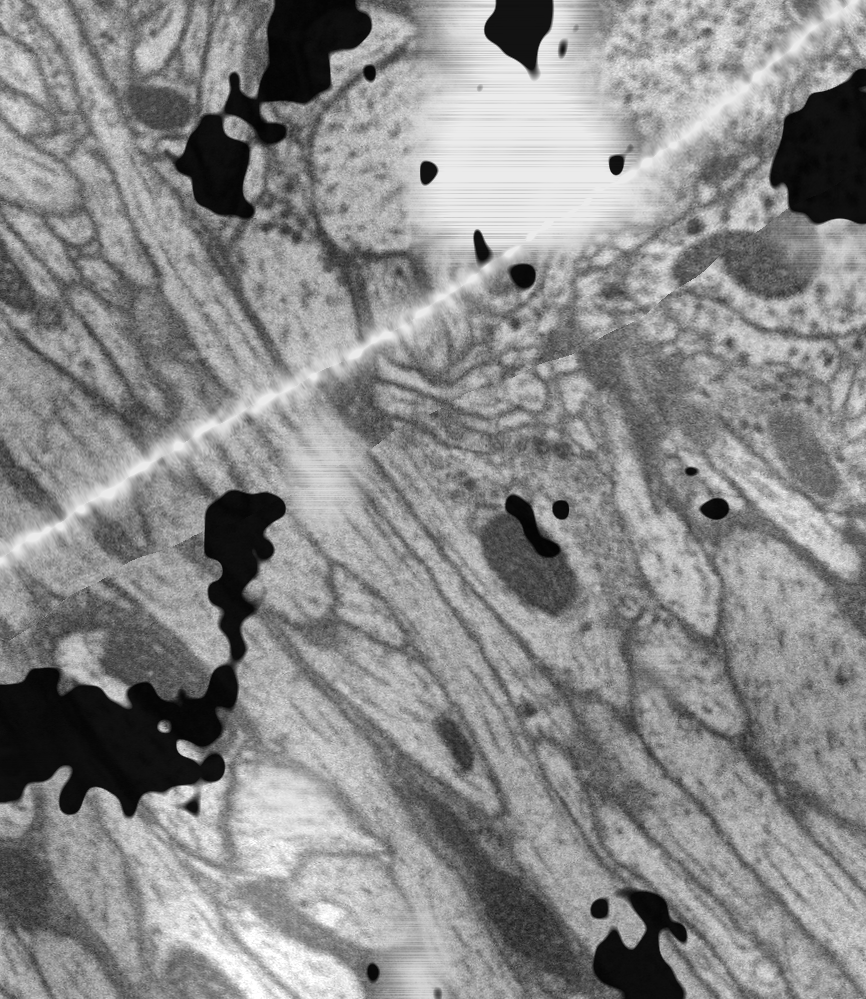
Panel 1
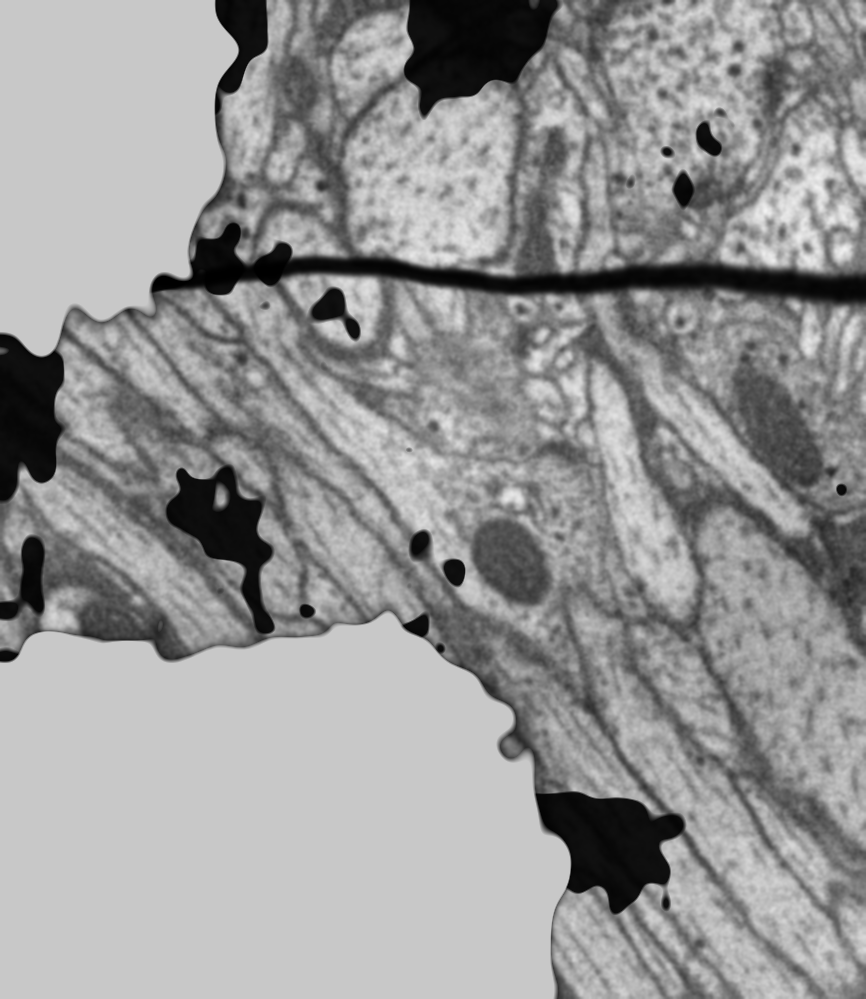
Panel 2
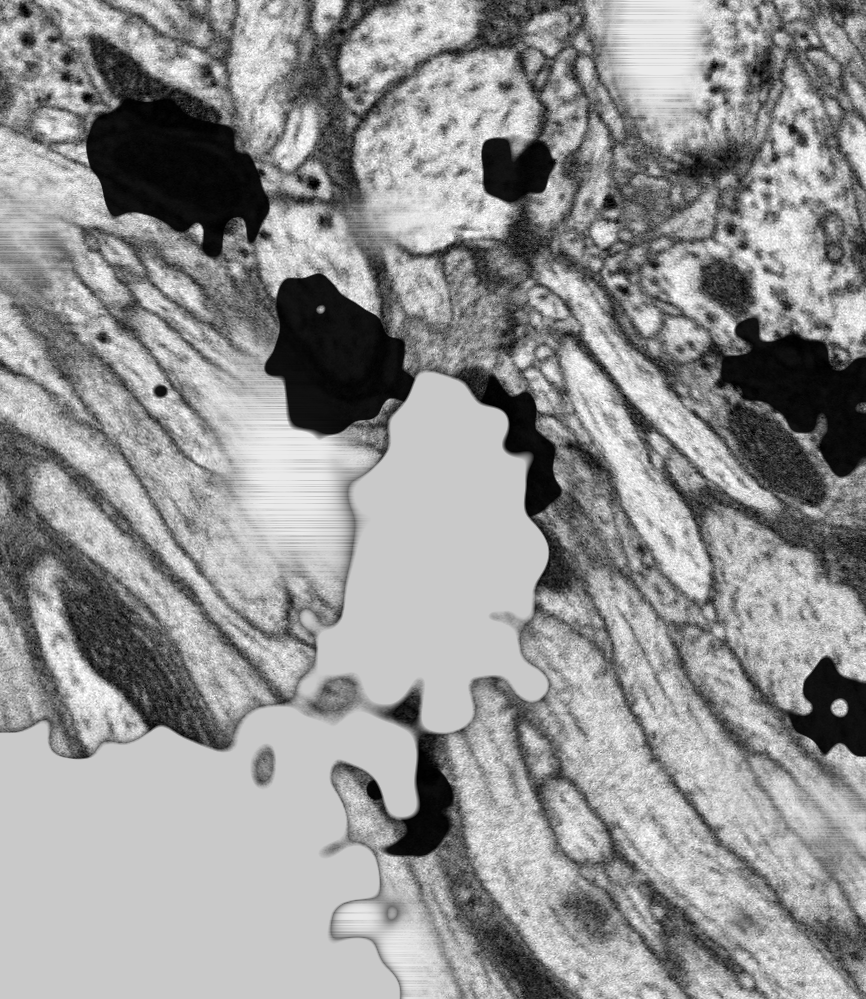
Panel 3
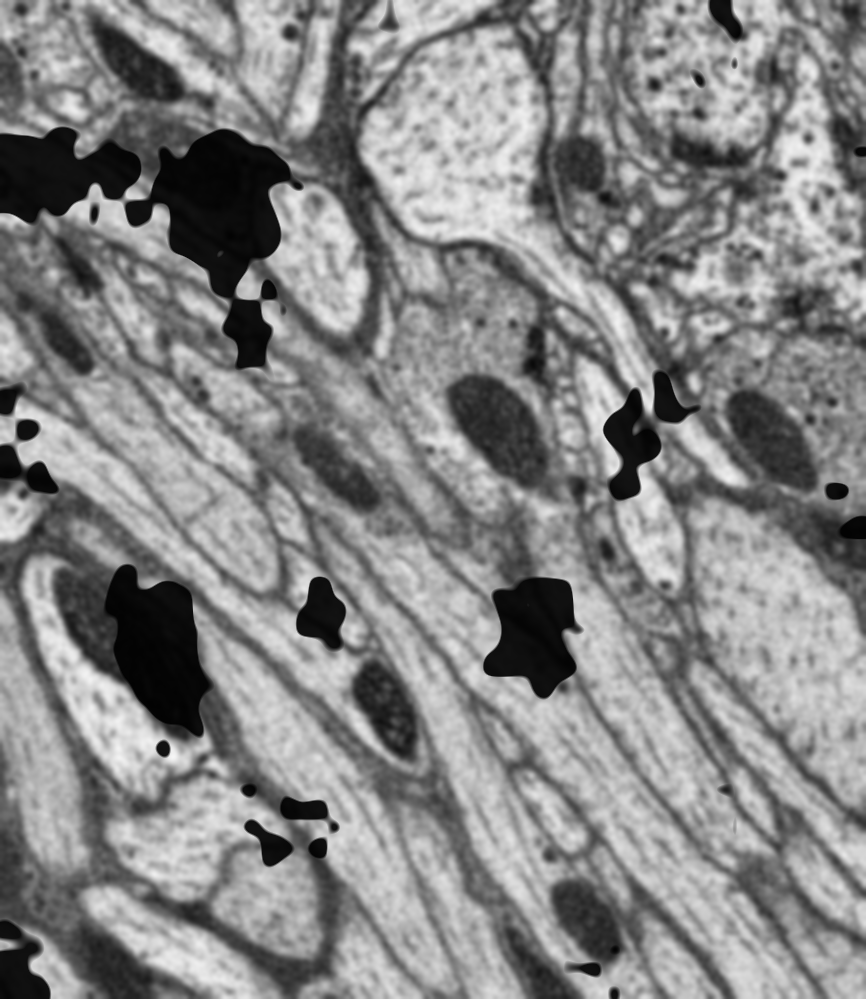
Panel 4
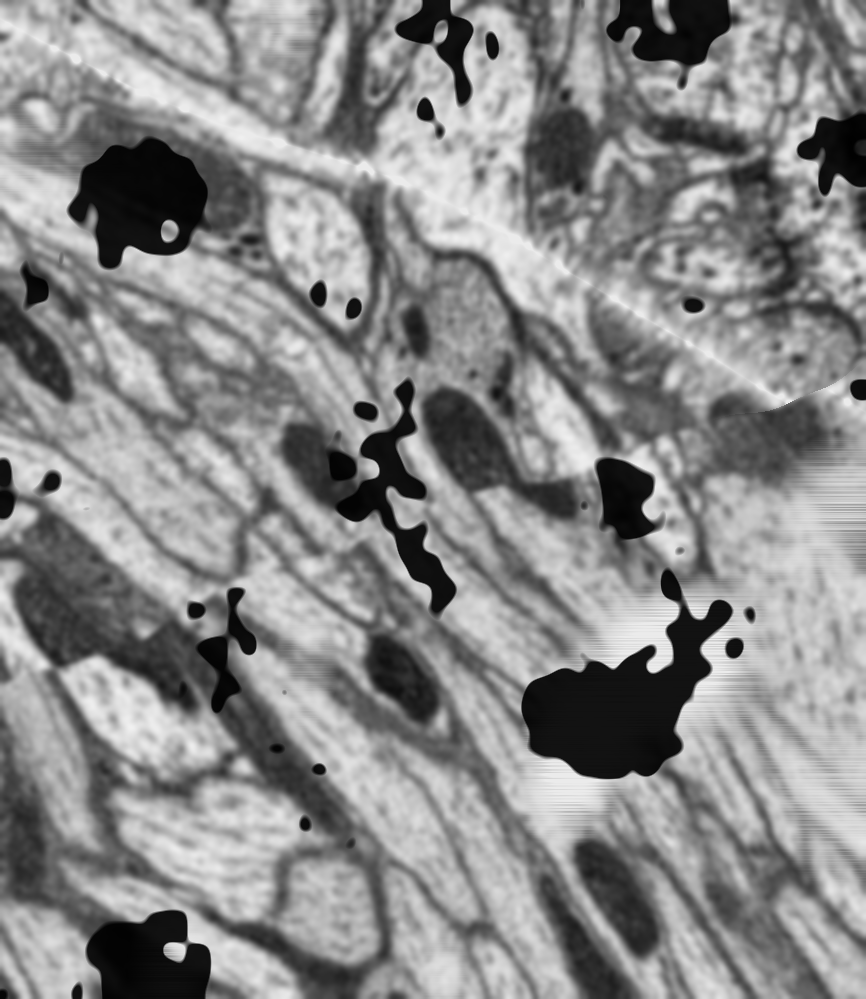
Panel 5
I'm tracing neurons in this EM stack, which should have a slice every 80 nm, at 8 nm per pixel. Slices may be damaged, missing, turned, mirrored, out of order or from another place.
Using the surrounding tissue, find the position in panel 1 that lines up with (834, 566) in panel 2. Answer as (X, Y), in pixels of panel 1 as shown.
(849, 563)

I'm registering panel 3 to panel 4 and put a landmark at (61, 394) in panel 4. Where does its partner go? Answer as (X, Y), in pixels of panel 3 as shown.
(37, 360)

